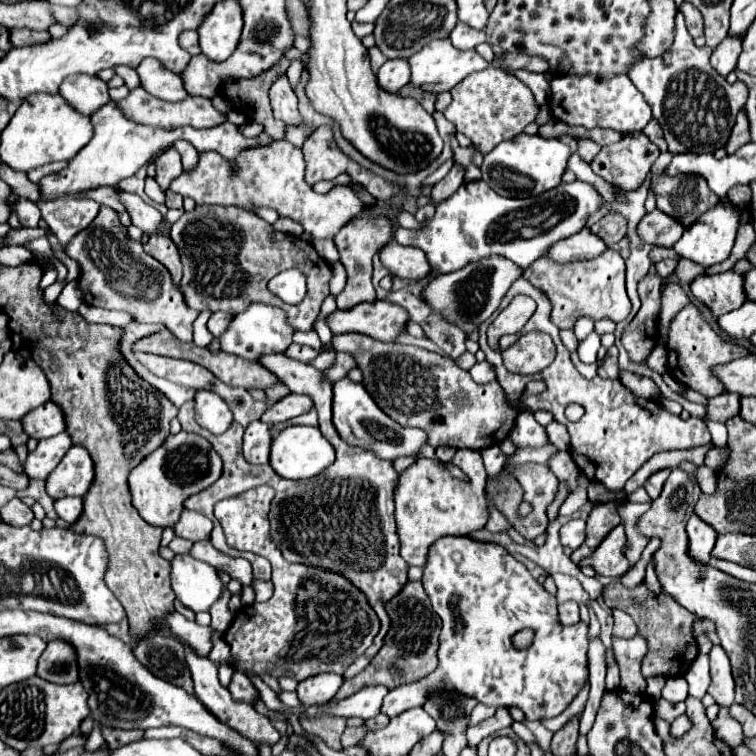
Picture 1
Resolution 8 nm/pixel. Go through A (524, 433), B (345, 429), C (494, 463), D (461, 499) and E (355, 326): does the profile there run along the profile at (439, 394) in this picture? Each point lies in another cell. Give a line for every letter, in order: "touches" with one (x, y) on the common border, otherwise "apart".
A: touches (513, 423)
B: touches (390, 416)
C: touches (489, 446)
D: touches (467, 448)
E: touches (364, 334)

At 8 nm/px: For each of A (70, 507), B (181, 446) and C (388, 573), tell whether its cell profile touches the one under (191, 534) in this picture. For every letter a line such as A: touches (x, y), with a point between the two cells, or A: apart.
A: apart
B: touches (179, 518)
C: touches (203, 515)

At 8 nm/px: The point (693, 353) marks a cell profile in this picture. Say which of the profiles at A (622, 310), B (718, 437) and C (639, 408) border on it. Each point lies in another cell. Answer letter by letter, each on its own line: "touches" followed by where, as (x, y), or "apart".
A: apart
B: apart
C: apart

